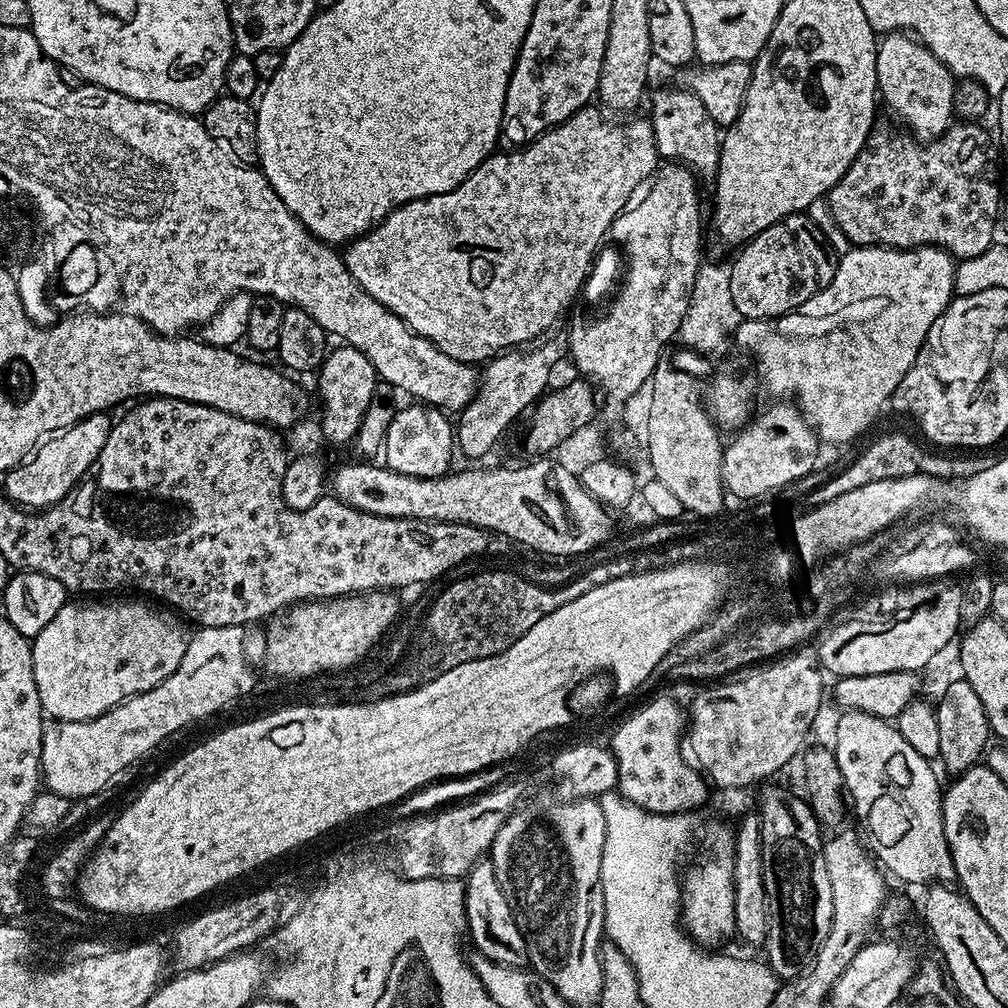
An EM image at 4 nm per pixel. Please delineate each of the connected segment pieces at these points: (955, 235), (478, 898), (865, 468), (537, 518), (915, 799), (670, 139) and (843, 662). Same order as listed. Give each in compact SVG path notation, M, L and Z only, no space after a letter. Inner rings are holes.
M952 122L942 135L927 142L913 138L899 127L898 129L880 127L873 127L868 141L864 144L864 149L858 154L858 158L854 158L850 170L842 174L840 181L828 191L826 197L829 212L847 243L862 248L877 246L882 248L940 248L943 252L949 252L957 261L969 260L982 254L982 250L986 250L997 239L996 219L1000 216L1000 168L996 165L996 148L992 145L991 138L988 137L986 129L980 128L984 126L976 122Z
M481 859L479 864L468 871L464 885L464 916L468 919L467 935L472 935L475 951L481 956L490 958L502 966L522 968L528 964L528 951L522 930L512 913L510 902L498 886L491 859Z
M900 432L886 434L876 439L850 466L846 467L840 474L830 479L826 484L810 491L804 498L806 510L817 508L826 502L833 501L841 494L848 494L851 490L858 490L867 483L876 481L898 480L900 477L910 476L933 476L941 479L943 474L960 472L964 464L959 457L950 454L928 450L925 452L914 441Z
M536 458L533 464L521 468L488 468L483 472L480 466L468 466L465 472L449 471L440 477L410 477L387 466L376 464L344 464L330 476L330 492L337 500L346 502L359 512L385 516L386 518L412 518L446 523L474 524L489 534L501 532L516 544L541 552L554 558L575 558L605 543L612 532L609 509L580 484L580 477L559 467L548 458Z
M845 711L843 715L836 724L834 753L851 805L853 802L860 819L866 819L866 828L876 842L872 848L877 861L889 875L892 873L910 884L953 883L956 871L945 838L942 786L938 784L933 763L922 758L922 754L902 738L895 723L865 712Z
M687 87L664 88L652 96L652 113L650 113L654 142L657 153L665 161L684 165L697 178L715 177L720 161L720 141L722 129L719 124L706 114L706 106L689 92Z
M952 578L924 580L920 583L901 583L899 586L884 586L879 590L873 591L873 596L868 596L856 609L852 612L852 617L849 620L841 622L837 628L829 627L823 633L822 639L824 641L820 644L820 652L818 651L818 663L825 673L831 674L833 677L839 678L841 676L857 676L858 674L890 674L891 672L914 672L919 673L920 668L924 668L948 643L957 639L958 633L962 628L962 621L960 618L960 611L962 610L962 596L963 590L959 583L955 584L956 580Z

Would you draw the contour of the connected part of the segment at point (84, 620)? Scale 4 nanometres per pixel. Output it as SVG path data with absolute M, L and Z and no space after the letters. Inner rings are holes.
M140 598L105 600L105 604L64 604L31 641L38 698L43 715L53 721L82 722L106 714L129 696L148 692L170 678L186 654L188 636L175 615L163 616Z

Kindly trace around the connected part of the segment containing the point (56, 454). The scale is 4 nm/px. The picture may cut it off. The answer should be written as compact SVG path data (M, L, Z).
M96 412L70 428L49 435L24 463L3 473L3 495L24 510L43 510L57 504L90 470L98 454L102 454L102 446L106 446L106 438L114 423L110 417L108 412Z

